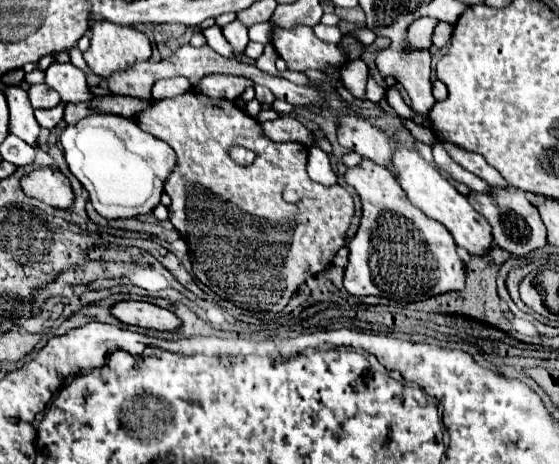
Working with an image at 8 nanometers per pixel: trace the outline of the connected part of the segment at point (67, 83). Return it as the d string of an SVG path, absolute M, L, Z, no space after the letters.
M53 62L45 70L45 84L57 90L63 102L87 102L93 98L87 90L85 72L71 62Z

